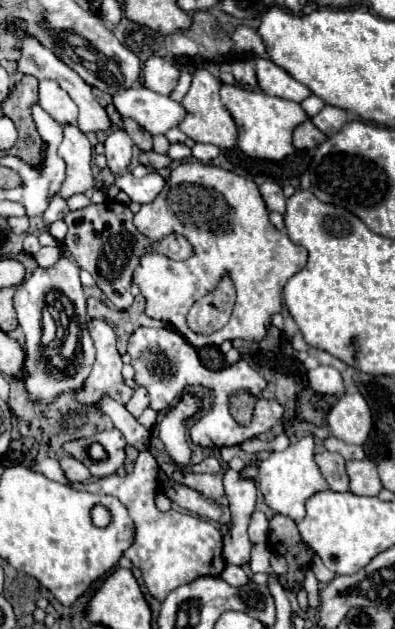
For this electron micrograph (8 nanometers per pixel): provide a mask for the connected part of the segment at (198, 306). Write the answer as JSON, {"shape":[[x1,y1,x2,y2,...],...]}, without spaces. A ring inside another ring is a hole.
{"shape":[[229,274,221,278,217,288,205,298,197,300,187,314,187,324,199,334,213,334,229,322,235,304,235,288]]}

